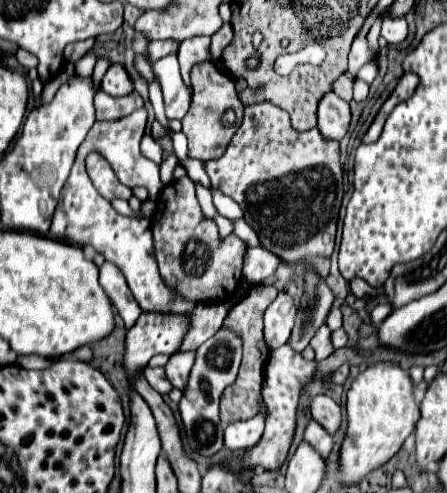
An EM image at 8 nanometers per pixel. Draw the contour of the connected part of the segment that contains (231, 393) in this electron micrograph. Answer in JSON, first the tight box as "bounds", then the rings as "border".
{"bounds":[220,285,278,425],"border":[[[254,285],[248,295],[236,303],[228,317],[226,317],[226,327],[232,327],[242,339],[244,339],[244,357],[242,357],[242,365],[238,371],[238,379],[224,389],[222,397],[220,397],[220,421],[222,425],[228,425],[232,421],[240,421],[240,419],[252,419],[258,411],[260,411],[260,385],[262,385],[262,365],[264,365],[264,357],[268,357],[268,345],[264,343],[264,325],[262,325],[262,315],[268,309],[268,305],[276,299],[278,291],[274,287],[268,285]]]}

